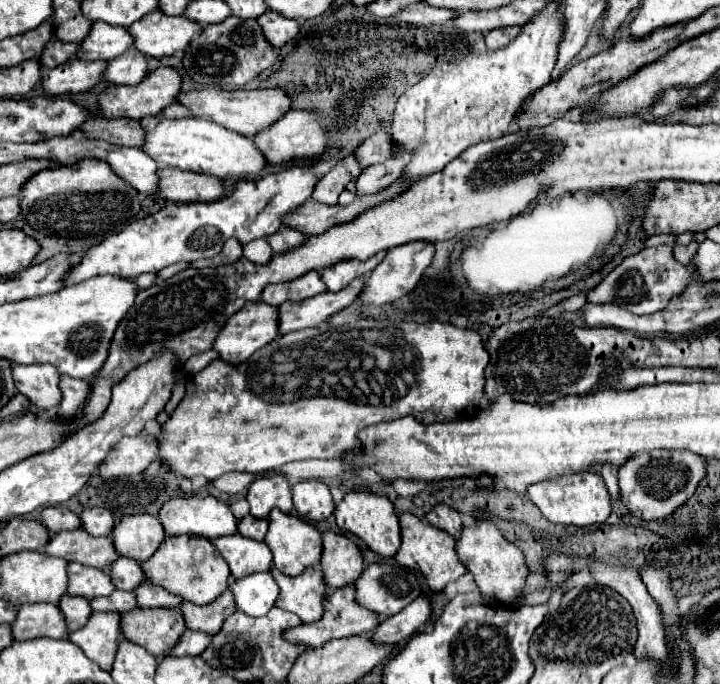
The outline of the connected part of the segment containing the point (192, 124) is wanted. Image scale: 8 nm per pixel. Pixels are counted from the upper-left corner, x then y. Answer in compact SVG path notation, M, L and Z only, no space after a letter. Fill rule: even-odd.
M162 118L154 130L146 130L144 152L152 156L160 166L178 166L190 172L202 172L218 178L228 176L256 176L266 166L268 160L264 152L260 152L248 136L232 132L224 126L218 126L212 120L204 118L178 118L168 120Z

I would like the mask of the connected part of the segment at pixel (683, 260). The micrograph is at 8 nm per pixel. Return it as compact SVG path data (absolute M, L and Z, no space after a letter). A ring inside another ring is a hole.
M694 241L687 246L675 245L673 248L674 257L684 266L692 262L692 258L698 249L698 244Z

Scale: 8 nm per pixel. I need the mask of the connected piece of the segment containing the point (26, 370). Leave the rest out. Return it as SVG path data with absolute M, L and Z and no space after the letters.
M12 364L12 376L16 378L18 392L22 392L38 410L50 410L60 404L60 372L56 372L52 364Z

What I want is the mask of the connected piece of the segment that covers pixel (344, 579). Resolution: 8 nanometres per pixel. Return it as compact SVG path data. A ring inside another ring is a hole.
M324 532L322 572L328 586L352 586L360 578L364 566L362 552L350 538L336 532Z

